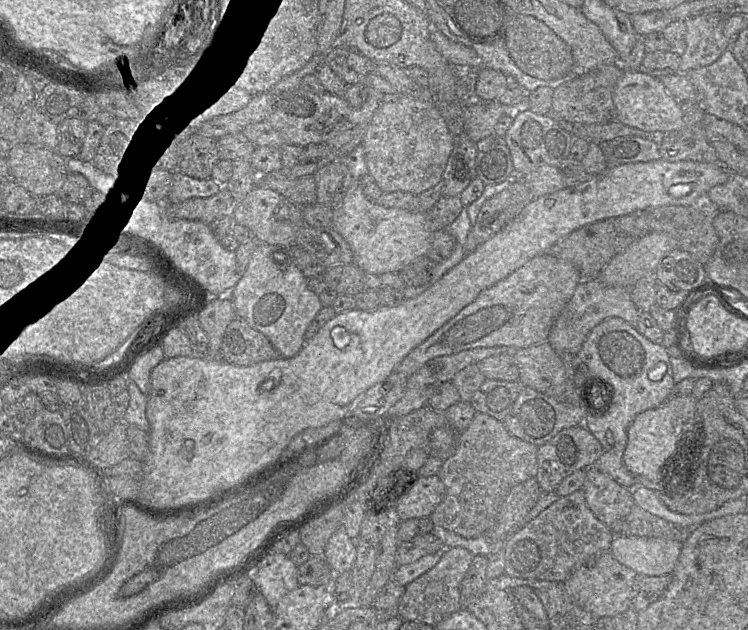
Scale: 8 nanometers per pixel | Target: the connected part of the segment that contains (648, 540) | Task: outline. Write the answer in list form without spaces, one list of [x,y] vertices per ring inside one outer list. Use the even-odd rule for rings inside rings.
[[[615,536],[611,553],[638,575],[670,575],[680,556],[682,543],[668,538]]]

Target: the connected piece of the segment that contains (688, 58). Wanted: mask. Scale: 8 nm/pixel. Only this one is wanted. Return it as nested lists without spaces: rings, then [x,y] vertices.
[[[703,14],[685,20],[687,46],[681,55],[679,72],[708,66],[729,48],[730,40],[723,34],[725,19],[722,14]]]

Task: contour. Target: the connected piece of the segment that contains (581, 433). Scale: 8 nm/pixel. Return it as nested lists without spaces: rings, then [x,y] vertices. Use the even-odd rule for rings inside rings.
[[[585,426],[563,429],[538,447],[536,480],[543,493],[554,492],[564,478],[573,472],[593,466],[603,454],[600,442]]]

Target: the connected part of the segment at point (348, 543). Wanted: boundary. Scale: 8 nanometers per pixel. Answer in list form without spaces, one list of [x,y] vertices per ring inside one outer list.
[[[342,527],[329,538],[324,559],[335,574],[351,571],[356,560],[356,545]]]

